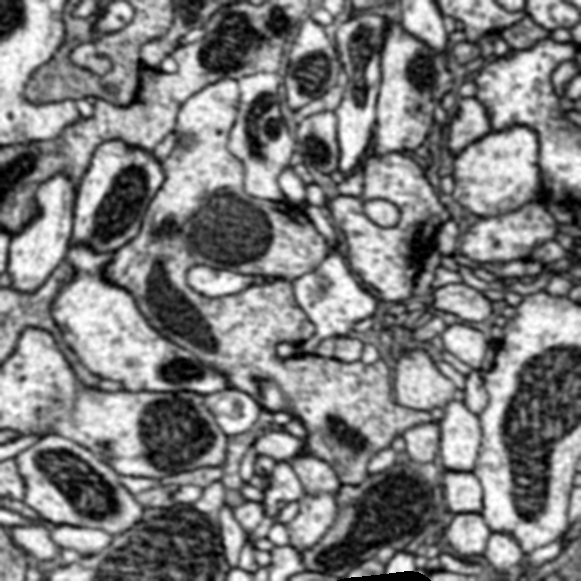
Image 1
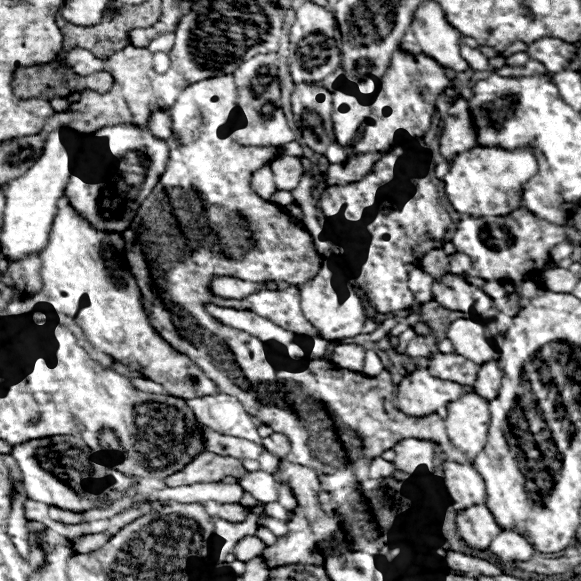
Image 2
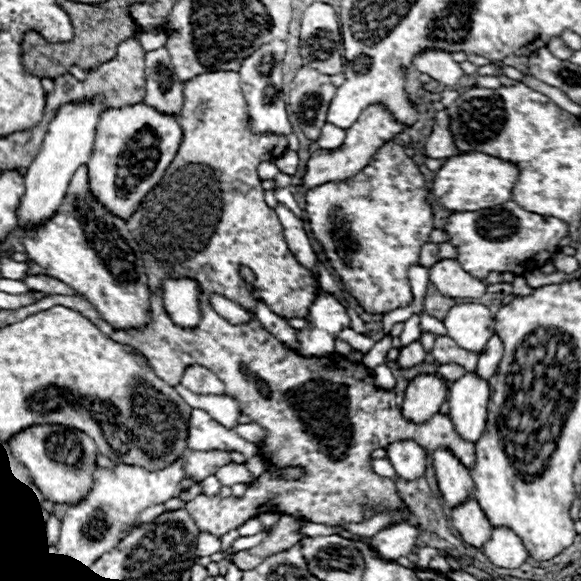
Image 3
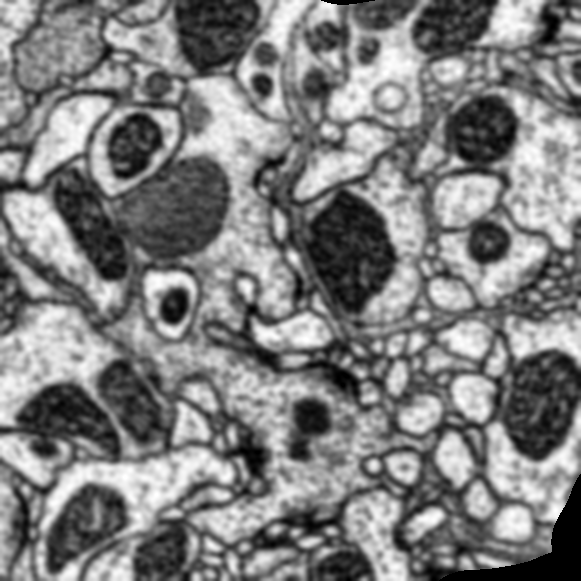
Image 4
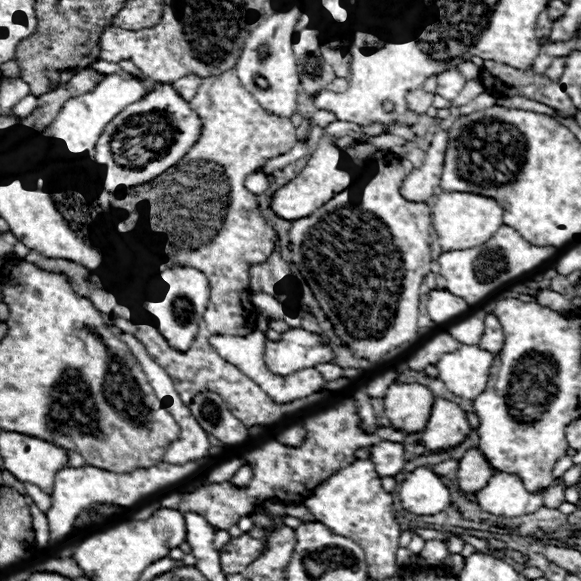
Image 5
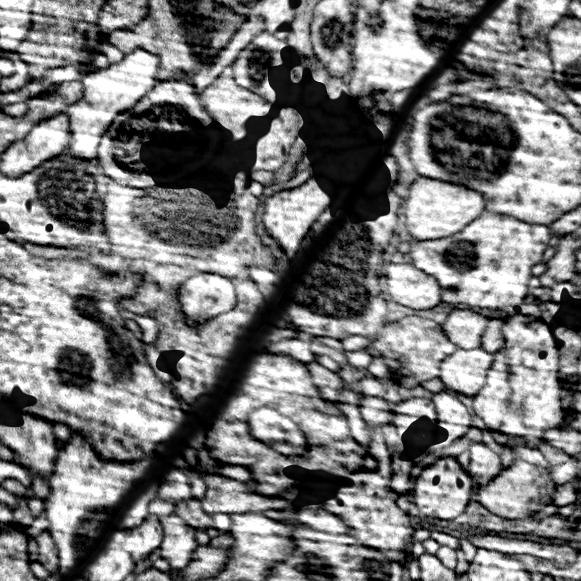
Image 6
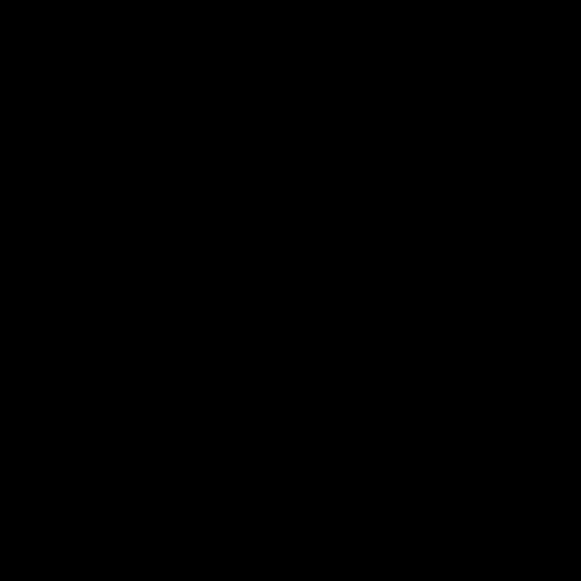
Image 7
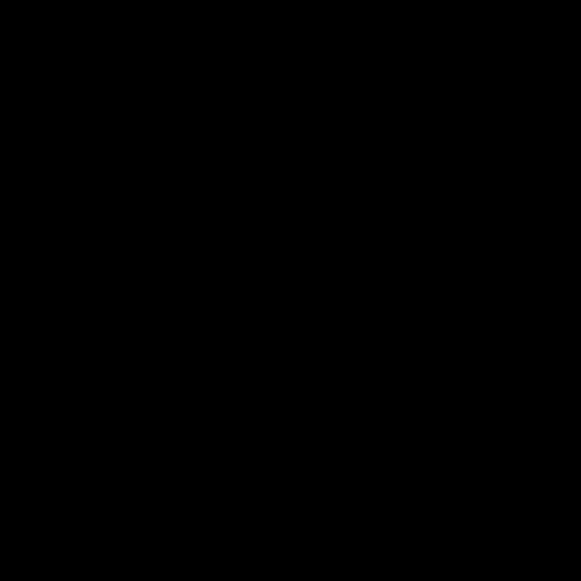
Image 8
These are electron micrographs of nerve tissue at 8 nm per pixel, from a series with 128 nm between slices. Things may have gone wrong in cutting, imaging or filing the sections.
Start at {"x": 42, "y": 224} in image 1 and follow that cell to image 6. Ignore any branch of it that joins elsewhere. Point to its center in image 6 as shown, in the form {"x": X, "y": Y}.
{"x": 106, "y": 93}

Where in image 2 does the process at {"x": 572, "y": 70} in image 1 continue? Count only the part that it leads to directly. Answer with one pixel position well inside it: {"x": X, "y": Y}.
{"x": 573, "y": 89}

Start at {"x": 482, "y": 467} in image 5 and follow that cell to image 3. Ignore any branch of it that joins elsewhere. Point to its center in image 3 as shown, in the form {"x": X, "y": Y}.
{"x": 471, "y": 523}

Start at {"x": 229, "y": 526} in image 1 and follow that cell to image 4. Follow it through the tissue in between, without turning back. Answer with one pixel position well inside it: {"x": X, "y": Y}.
{"x": 211, "y": 546}

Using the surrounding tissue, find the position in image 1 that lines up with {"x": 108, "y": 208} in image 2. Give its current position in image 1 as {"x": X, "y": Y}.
{"x": 117, "y": 210}

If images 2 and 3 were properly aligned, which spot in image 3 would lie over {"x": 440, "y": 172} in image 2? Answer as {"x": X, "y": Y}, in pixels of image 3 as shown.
{"x": 434, "y": 167}

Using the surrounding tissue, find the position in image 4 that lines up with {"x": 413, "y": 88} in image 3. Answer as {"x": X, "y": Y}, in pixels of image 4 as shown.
{"x": 420, "y": 84}

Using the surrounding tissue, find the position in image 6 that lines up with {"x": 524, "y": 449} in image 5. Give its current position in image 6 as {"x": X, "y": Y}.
{"x": 522, "y": 456}

